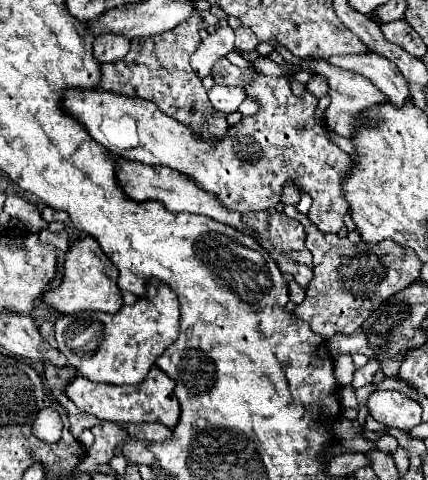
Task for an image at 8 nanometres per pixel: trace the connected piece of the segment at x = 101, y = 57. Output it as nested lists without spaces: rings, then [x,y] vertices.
[[[101,33],[99,39],[95,39],[95,59],[99,63],[111,63],[111,61],[119,61],[121,57],[125,57],[125,53],[129,51],[129,39],[123,35],[113,35],[113,33]]]

